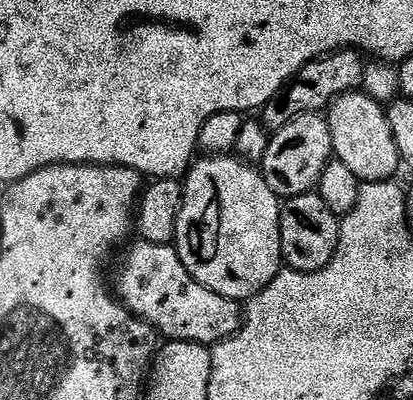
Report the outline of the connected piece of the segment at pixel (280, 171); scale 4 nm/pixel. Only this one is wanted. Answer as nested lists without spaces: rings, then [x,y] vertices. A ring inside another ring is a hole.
[[[321,114],[301,115],[296,117],[284,129],[273,132],[270,136],[268,153],[264,153],[260,170],[268,189],[285,201],[297,195],[311,194],[317,188],[324,169],[334,158],[332,133],[329,122]]]

